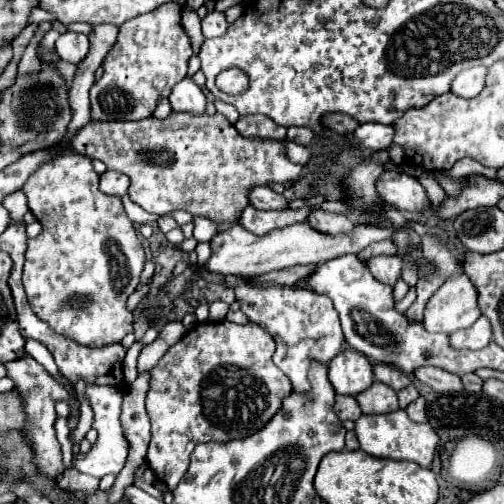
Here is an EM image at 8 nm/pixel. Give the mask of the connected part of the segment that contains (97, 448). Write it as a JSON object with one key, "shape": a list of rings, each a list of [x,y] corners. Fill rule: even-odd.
{"shape":[[[87,385],[85,389],[85,399],[89,401],[91,409],[93,409],[93,429],[97,429],[99,437],[97,441],[91,445],[91,451],[87,455],[77,453],[73,459],[73,467],[81,473],[93,475],[93,477],[105,477],[105,475],[119,475],[119,471],[125,465],[127,459],[127,441],[123,437],[123,427],[121,427],[121,399],[123,399],[123,391],[115,389],[115,387],[99,387],[99,385]]]}

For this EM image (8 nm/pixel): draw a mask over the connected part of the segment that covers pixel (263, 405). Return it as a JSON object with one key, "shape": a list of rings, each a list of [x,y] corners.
{"shape":[[[231,321],[199,323],[185,337],[175,343],[161,361],[151,369],[151,387],[147,393],[147,413],[151,419],[151,443],[147,463],[171,491],[187,473],[189,455],[197,443],[203,441],[231,441],[243,439],[259,431],[281,407],[281,399],[291,393],[291,381],[273,365],[275,341],[255,323],[237,325]]]}

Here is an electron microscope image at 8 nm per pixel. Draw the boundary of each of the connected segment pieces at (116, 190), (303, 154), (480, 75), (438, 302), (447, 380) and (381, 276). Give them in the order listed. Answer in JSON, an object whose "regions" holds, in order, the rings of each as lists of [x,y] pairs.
{"regions":[[[[105,171],[101,175],[101,183],[99,183],[99,189],[107,195],[125,195],[127,193],[127,187],[129,187],[129,177],[119,173],[119,171]]],[[[287,141],[287,155],[293,163],[309,163],[311,159],[311,151],[307,147],[291,143],[291,141]]],[[[473,67],[473,69],[467,69],[467,71],[459,73],[453,79],[451,91],[455,95],[459,95],[459,97],[475,97],[475,95],[479,95],[479,91],[485,87],[485,73],[487,73],[485,67]]],[[[455,273],[433,293],[425,307],[423,325],[431,333],[453,333],[471,327],[481,315],[477,291],[465,273]]],[[[421,367],[415,371],[415,377],[439,393],[463,391],[461,377],[455,373],[449,373],[445,369],[439,369],[439,367]]],[[[375,255],[367,261],[367,267],[379,281],[395,285],[395,281],[401,277],[403,261],[399,255]]]]}

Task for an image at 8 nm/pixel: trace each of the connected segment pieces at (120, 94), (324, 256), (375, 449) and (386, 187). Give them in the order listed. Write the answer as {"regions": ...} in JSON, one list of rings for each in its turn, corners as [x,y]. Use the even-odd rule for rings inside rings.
{"regions":[[[[161,5],[153,9],[153,13],[143,13],[141,17],[133,17],[119,27],[119,37],[103,61],[105,73],[91,87],[91,119],[93,121],[145,119],[155,111],[157,99],[167,97],[171,87],[187,75],[189,59],[193,57],[193,45],[191,45],[191,37],[187,35],[181,23],[181,11],[183,11],[181,5]]],[[[233,223],[229,229],[217,233],[217,237],[211,239],[211,257],[205,263],[205,271],[219,273],[219,275],[245,275],[245,277],[257,277],[269,271],[285,269],[291,265],[309,265],[309,263],[325,263],[333,257],[341,257],[347,253],[359,253],[369,243],[391,239],[395,233],[395,227],[383,227],[369,225],[369,223],[357,223],[349,233],[317,233],[307,223],[287,225],[281,229],[273,229],[273,233],[267,235],[253,235],[245,231],[239,223]]],[[[403,409],[387,415],[361,415],[355,421],[355,433],[365,453],[383,459],[409,459],[419,463],[421,467],[431,467],[435,447],[439,441],[437,433],[429,423],[413,423]]],[[[383,171],[381,177],[375,181],[375,189],[377,189],[377,195],[381,197],[381,201],[385,201],[401,211],[419,213],[429,205],[429,199],[427,199],[421,183],[407,173]]]]}

